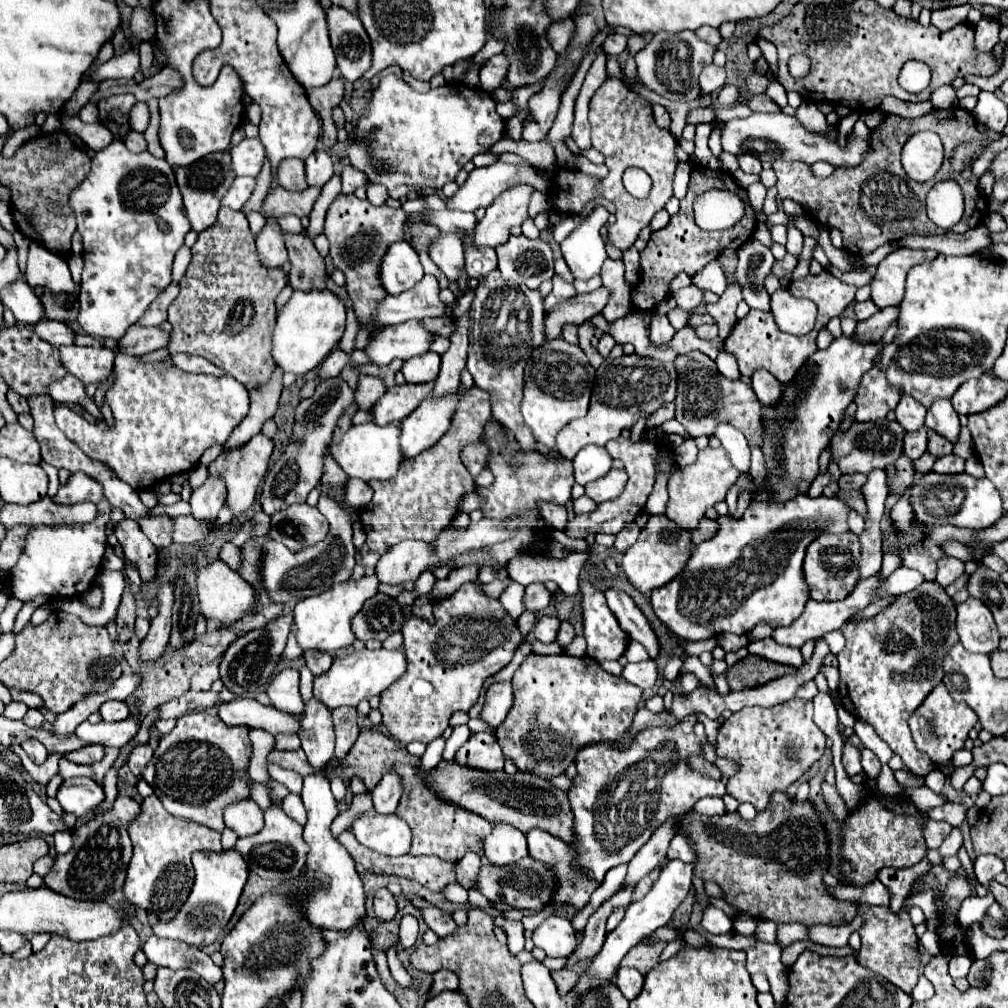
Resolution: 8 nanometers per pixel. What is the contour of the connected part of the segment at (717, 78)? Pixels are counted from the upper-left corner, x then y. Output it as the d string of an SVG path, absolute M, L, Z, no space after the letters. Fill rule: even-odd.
M708 64L700 74L700 92L714 94L724 86L724 82L726 82L726 70L716 64Z

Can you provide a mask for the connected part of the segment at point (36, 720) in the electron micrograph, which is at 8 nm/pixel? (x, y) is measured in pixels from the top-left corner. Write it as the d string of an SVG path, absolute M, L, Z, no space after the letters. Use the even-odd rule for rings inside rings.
M30 708L30 710L26 712L26 716L24 716L24 724L30 726L30 728L40 728L42 722L44 722L44 716L42 716L40 710L36 710L36 708Z

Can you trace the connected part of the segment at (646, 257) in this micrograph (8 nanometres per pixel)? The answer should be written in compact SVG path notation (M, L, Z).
M698 168L692 172L692 180L688 186L688 194L684 200L680 200L680 212L676 216L670 218L670 224L658 232L652 232L650 242L646 246L646 250L640 254L640 266L642 266L642 276L640 276L640 284L636 288L632 288L632 306L640 308L640 310L652 310L656 308L656 304L660 300L666 298L668 294L668 284L670 280L680 274L680 272L688 272L688 274L696 274L700 272L710 260L718 258L722 250L732 248L738 250L740 246L744 246L750 240L750 228L742 226L742 222L738 222L736 226L732 226L730 230L722 230L722 232L706 232L702 230L696 222L694 222L694 214L692 214L692 204L694 200L706 192L706 190L732 190L732 192L740 192L742 188L734 182L732 174L714 174L708 168Z

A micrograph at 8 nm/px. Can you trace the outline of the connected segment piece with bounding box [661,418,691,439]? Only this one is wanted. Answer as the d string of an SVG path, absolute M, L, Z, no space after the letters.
M675 418L671 421L664 423L661 426L664 434L679 434L684 439L690 438L690 434L688 434L687 430L680 424Z

